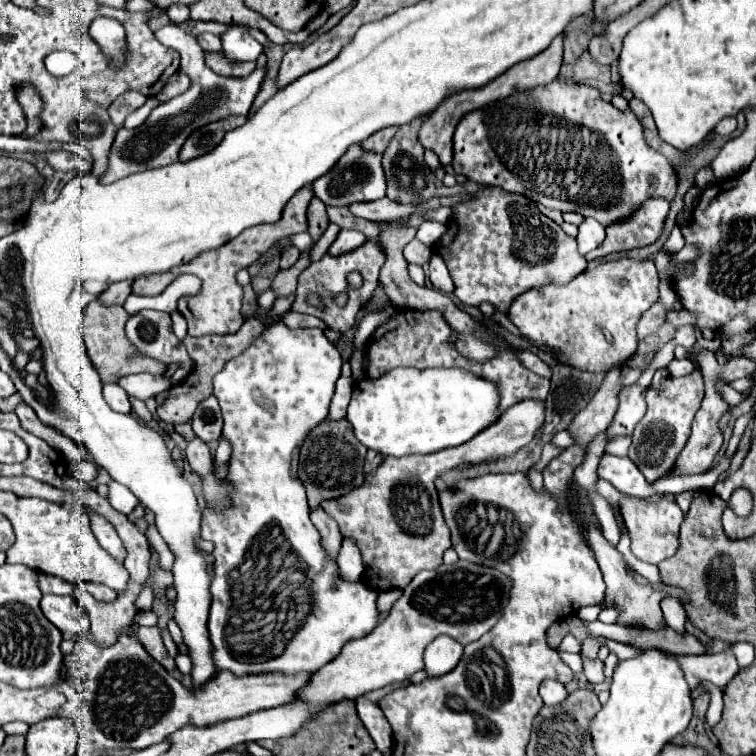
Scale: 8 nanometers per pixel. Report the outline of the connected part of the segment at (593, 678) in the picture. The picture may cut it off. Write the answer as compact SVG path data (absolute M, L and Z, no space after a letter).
M581 654L581 660L583 660L583 674L587 676L587 680L591 684L597 684L603 680L603 664L599 664L599 660L585 660L585 656Z

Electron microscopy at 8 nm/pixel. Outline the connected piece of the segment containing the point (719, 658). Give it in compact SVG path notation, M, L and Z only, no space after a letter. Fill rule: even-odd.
M731 646L719 654L677 656L677 660L691 690L695 690L703 681L725 688L731 678L739 672Z

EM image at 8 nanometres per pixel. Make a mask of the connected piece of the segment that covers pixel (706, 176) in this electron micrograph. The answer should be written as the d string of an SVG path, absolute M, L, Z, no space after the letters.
M705 166L705 168L701 168L701 170L697 170L695 172L695 184L699 186L699 188L707 188L709 184L713 184L713 170L711 170L711 166Z

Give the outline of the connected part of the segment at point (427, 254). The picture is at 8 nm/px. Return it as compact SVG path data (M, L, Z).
M414 238L405 246L403 254L409 264L422 266L425 262L430 261L432 249Z

